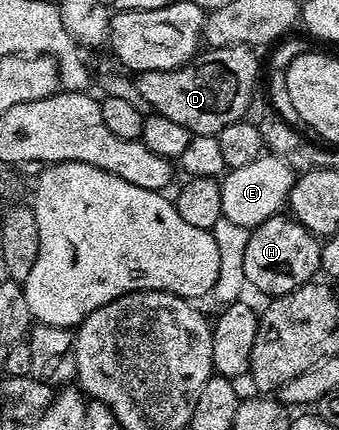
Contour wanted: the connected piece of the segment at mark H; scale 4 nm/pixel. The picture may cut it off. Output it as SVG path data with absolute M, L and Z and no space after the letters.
M277 213L260 226L254 227L249 236L249 244L245 244L247 286L260 290L266 296L293 292L320 273L322 251L320 239L316 235L286 213Z

